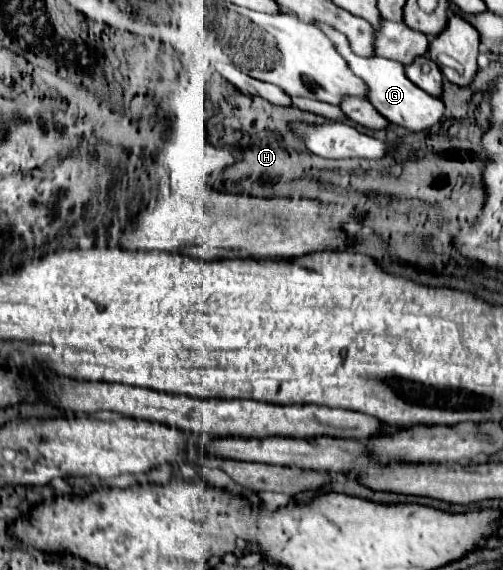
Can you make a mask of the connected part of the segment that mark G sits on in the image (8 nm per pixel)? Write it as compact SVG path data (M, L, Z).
M314 23L320 31L326 33L326 37L334 43L334 47L338 49L338 53L344 57L344 61L350 65L352 73L356 77L360 77L364 81L364 85L368 87L368 101L374 105L374 109L386 117L390 123L396 123L396 125L402 125L406 129L412 129L412 131L422 131L422 129L428 129L432 127L434 123L440 121L442 113L444 113L444 103L438 99L438 97L432 97L430 93L422 91L418 85L414 85L406 73L404 73L404 67L398 63L398 61L392 61L392 59L386 59L386 57L358 57L352 49L350 49L350 43L346 41L344 33L338 33L338 29L334 29L332 25L326 25L326 23Z

